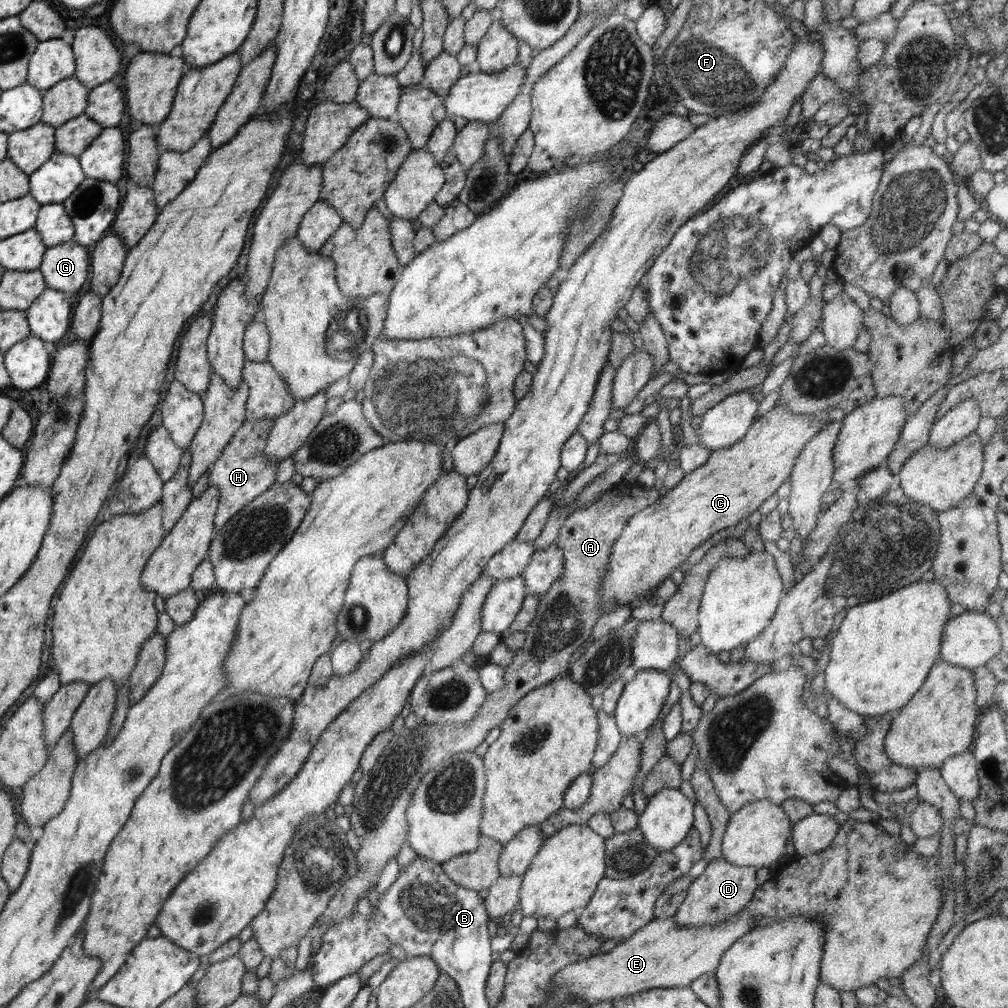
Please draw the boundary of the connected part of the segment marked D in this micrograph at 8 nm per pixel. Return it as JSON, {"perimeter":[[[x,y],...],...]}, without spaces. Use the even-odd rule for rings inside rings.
{"perimeter":[[[724,857],[709,862],[706,870],[694,879],[687,896],[673,917],[674,924],[680,928],[700,928],[700,926],[716,926],[724,920],[746,910],[747,904],[752,901],[754,892],[758,889],[756,882],[757,870],[753,867],[740,867],[730,864]]]}

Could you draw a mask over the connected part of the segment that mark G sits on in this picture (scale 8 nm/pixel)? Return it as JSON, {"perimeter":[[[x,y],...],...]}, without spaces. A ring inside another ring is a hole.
{"perimeter":[[[72,239],[58,246],[47,247],[38,269],[48,288],[71,295],[86,282],[90,263],[85,247]]]}

